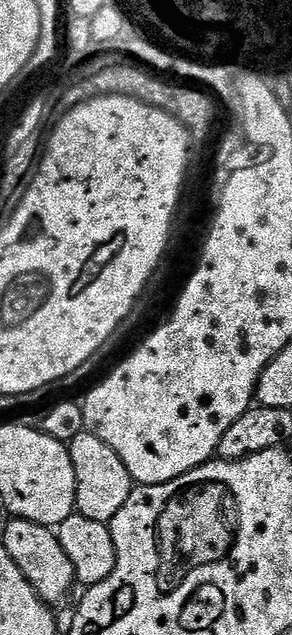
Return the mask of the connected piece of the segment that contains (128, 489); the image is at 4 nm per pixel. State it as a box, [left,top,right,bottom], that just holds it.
[67,430,134,525]

